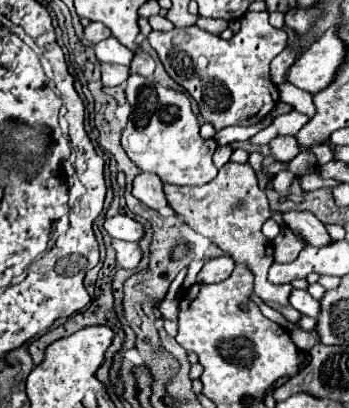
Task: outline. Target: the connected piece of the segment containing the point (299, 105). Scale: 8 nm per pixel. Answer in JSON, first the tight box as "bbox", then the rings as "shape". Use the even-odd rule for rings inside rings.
{"bbox":[278,82,316,118],"shape":[[[290,82],[280,84],[278,90],[280,90],[280,100],[288,102],[296,112],[302,112],[302,114],[306,114],[310,118],[316,114],[316,108],[314,108],[314,102],[312,102],[312,94],[296,88]]]}

